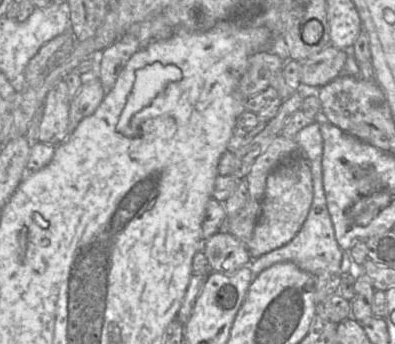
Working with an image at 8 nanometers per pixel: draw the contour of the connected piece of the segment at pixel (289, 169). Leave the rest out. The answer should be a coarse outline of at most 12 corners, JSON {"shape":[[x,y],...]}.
{"shape":[[308,161],[267,177],[252,259],[288,244],[313,200]]}

